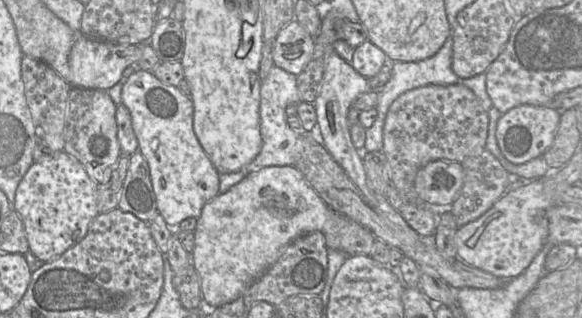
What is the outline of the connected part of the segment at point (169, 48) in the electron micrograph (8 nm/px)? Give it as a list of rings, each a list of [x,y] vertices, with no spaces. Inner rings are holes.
[[[172,17],[156,21],[150,39],[145,42],[151,45],[161,62],[180,61],[185,49],[183,23]]]

